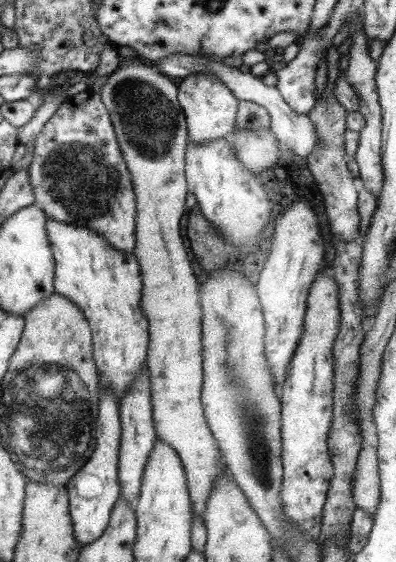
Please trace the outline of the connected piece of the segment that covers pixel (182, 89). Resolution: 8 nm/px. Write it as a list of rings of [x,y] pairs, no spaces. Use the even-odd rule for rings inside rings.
[[[202,71],[182,79],[178,86],[178,100],[186,119],[190,143],[207,143],[232,135],[236,129],[238,99],[220,79],[208,71]]]

